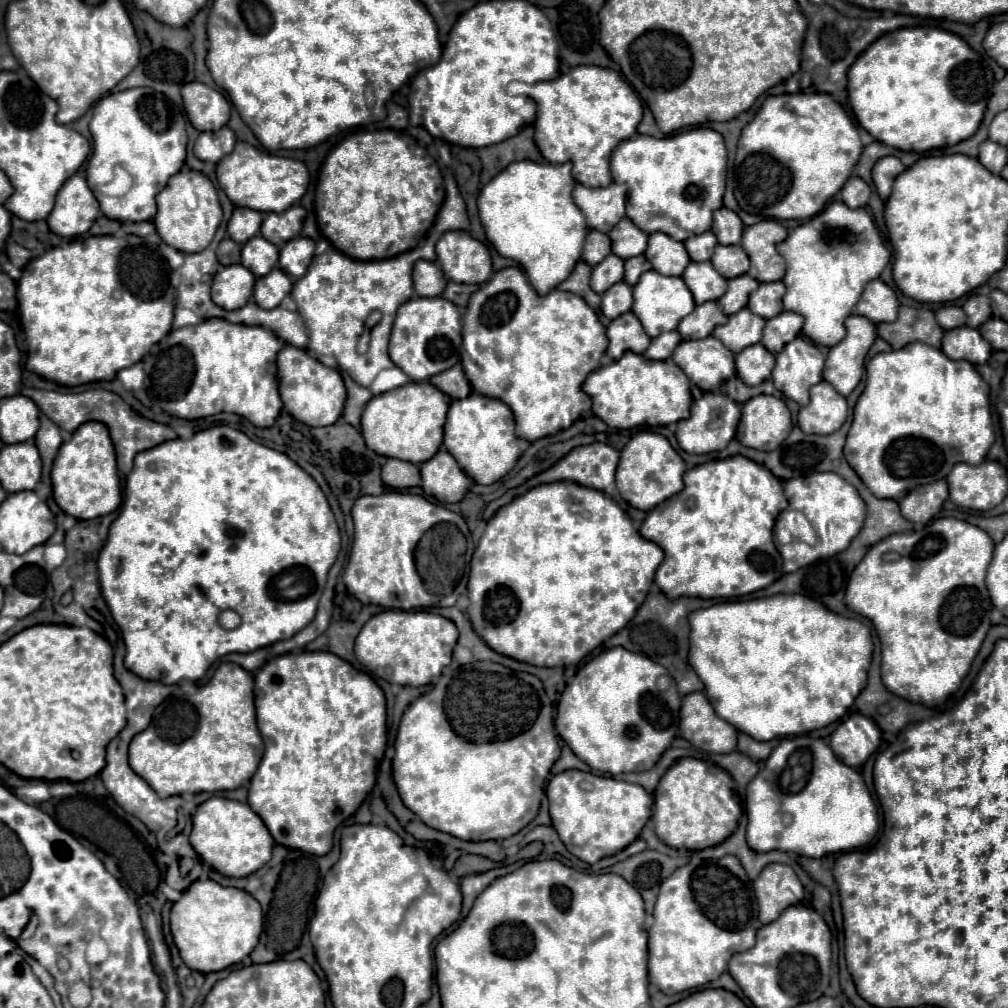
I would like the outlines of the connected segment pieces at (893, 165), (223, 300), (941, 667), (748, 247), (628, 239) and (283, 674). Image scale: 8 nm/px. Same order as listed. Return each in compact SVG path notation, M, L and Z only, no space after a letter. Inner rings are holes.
M885 156L881 158L875 166L873 166L873 182L875 182L875 188L881 196L881 200L887 200L889 194L891 194L891 186L893 186L893 180L905 170L905 166L901 164L899 158L895 156Z
M241 264L225 266L213 278L211 298L217 306L225 310L237 310L249 302L253 286L255 286L255 276L249 274L245 266Z
M937 518L927 526L919 526L905 534L891 534L869 548L863 560L855 566L845 588L845 606L855 614L869 618L881 642L881 680L885 688L909 702L927 708L941 706L953 692L959 690L971 662L991 626L987 612L991 610L985 572L993 556L993 540L981 528L965 520ZM889 550L899 552L897 562L883 562L881 556Z
M761 220L743 230L743 250L749 254L749 276L759 282L775 282L785 274L785 260L777 252L777 244L787 238L787 230L775 220Z
M623 218L609 232L609 238L613 242L613 254L617 254L623 260L639 256L647 248L647 234L643 230L639 230L637 226L633 226L633 222L629 218Z
M331 652L283 654L283 656L271 658L261 670L257 670L257 674L255 674L255 708L259 732L261 732L263 742L265 742L265 754L263 754L263 760L261 760L257 772L251 778L247 804L265 822L275 844L281 844L281 846L291 848L291 850L315 854L315 856L325 856L333 846L335 828L361 806L365 796L375 786L379 764L381 764L381 758L383 758L383 752L387 746L386 700L383 696L383 690L365 672L355 670L349 662L341 660L339 656L335 656Z

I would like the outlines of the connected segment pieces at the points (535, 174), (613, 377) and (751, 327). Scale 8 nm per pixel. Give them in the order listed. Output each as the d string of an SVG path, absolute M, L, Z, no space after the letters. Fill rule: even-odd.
M519 160L485 184L477 198L479 220L487 240L503 258L511 258L525 270L537 294L549 294L563 282L581 258L583 240L589 232L583 214L575 206L571 192L575 180L571 176L571 162L549 164Z
M625 352L621 360L597 368L583 384L583 392L593 400L593 412L611 428L667 426L689 416L691 390L685 372L671 362L653 362L641 354Z
M749 308L739 310L737 314L729 316L729 322L723 326L717 326L713 330L715 338L721 338L729 350L735 354L745 350L745 346L757 344L761 340L761 330L765 326L765 318L753 314Z

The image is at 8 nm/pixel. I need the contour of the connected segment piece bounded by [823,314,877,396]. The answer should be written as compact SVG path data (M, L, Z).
M857 314L845 320L845 328L845 338L827 354L823 380L829 382L839 394L849 396L863 376L865 356L877 334L875 324Z

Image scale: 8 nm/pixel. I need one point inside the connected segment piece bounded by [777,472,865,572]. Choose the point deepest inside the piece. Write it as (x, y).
(835, 510)

